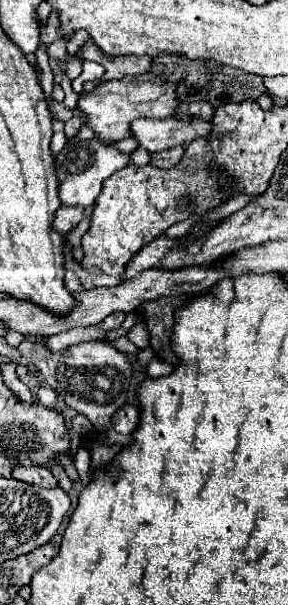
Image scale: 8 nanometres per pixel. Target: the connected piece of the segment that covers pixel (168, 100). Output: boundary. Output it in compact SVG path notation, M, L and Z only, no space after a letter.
M143 73L139 77L123 77L123 79L101 83L89 95L79 95L77 107L87 115L85 123L95 131L95 135L107 143L113 143L129 137L129 123L133 119L173 117L177 113L179 99L173 83L167 83L161 77L153 77L151 73Z

